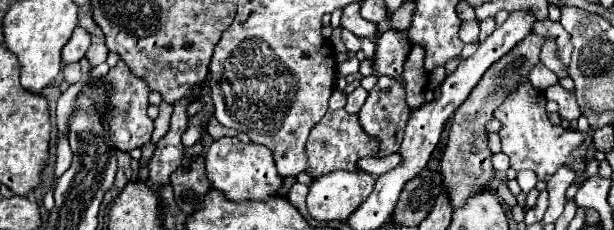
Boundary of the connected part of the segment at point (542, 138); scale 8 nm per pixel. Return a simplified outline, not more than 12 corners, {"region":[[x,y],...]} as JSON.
{"region":[[519,82],[495,110],[511,168],[549,180],[585,140]]}

